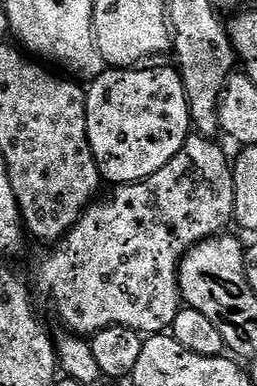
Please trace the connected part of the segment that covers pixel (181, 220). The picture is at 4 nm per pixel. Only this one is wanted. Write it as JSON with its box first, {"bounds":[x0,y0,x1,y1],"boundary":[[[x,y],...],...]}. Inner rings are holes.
{"bounds":[41,135,235,335],"boundary":[[[191,135],[183,143],[179,155],[167,163],[155,175],[151,175],[146,181],[136,181],[133,185],[118,185],[112,191],[106,201],[98,200],[86,209],[84,215],[79,219],[65,240],[56,246],[57,249],[41,265],[41,281],[45,284],[45,289],[49,292],[49,297],[53,300],[53,305],[57,308],[57,313],[61,316],[61,321],[66,330],[74,335],[92,335],[103,331],[112,325],[134,329],[136,333],[142,335],[161,335],[172,330],[173,320],[177,313],[182,312],[183,302],[181,300],[181,284],[179,283],[179,270],[181,260],[189,250],[194,249],[198,243],[226,232],[225,229],[233,221],[233,208],[235,207],[235,187],[233,186],[233,167],[231,157],[228,157],[223,150],[217,146],[216,140],[200,135]]]}

